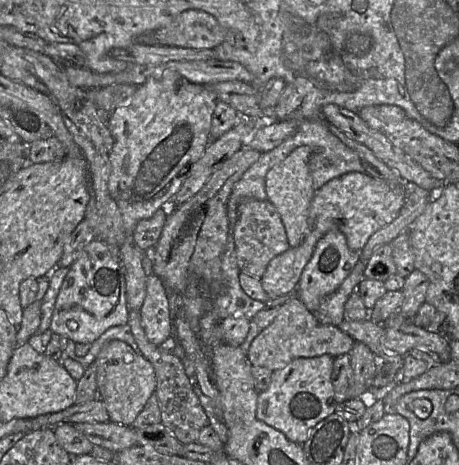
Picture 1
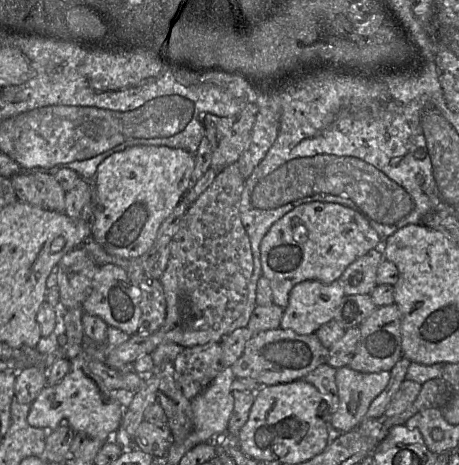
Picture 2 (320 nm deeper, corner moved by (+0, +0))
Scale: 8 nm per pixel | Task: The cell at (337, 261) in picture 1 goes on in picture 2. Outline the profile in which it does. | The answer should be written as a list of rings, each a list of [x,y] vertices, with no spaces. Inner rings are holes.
[[[340,278],[330,284],[317,280],[302,281],[290,292],[281,327],[299,334],[315,333],[321,325],[334,318],[345,296]]]

